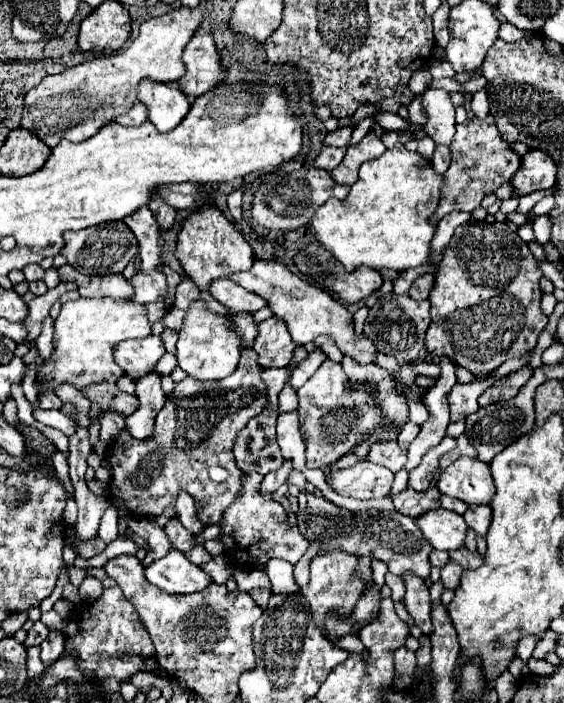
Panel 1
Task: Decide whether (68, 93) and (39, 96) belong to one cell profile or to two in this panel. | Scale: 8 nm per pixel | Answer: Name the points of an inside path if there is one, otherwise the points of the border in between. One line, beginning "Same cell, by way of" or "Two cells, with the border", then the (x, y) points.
Same cell, by way of (42, 93)

